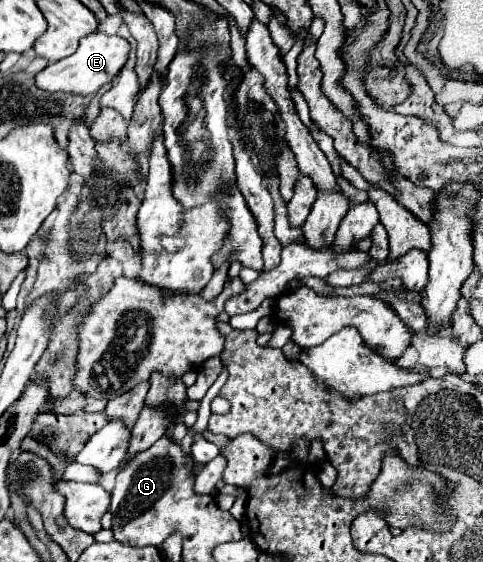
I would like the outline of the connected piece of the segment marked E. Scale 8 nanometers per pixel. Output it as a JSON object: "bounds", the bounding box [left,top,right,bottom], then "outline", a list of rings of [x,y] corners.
{"bounds":[36,32,130,96],"outline":[[[104,32],[88,34],[86,38],[80,40],[80,46],[72,56],[62,58],[56,64],[48,64],[42,72],[38,72],[36,86],[48,92],[70,92],[80,96],[96,94],[100,86],[112,82],[120,74],[120,70],[128,62],[128,52],[130,52],[130,44],[122,36],[108,36]]]}

